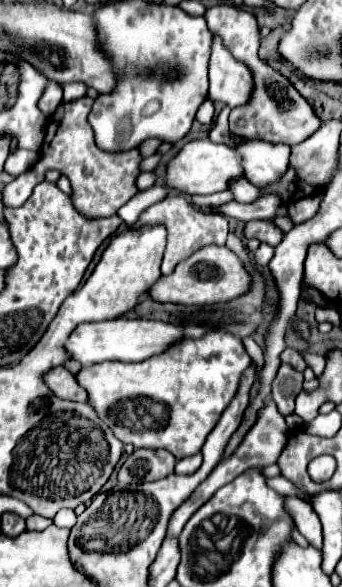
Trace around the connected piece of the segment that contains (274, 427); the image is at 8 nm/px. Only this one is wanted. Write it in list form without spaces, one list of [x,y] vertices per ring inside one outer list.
[[[268,403],[262,411],[260,411],[260,417],[256,421],[256,425],[248,431],[248,435],[244,437],[244,441],[240,443],[240,447],[234,451],[232,457],[224,459],[220,463],[220,467],[216,467],[216,471],[212,471],[212,475],[208,475],[208,479],[204,479],[204,483],[200,483],[200,487],[196,487],[196,491],[172,513],[172,519],[168,523],[168,537],[178,537],[182,527],[186,525],[186,521],[226,483],[230,483],[234,477],[242,475],[246,469],[254,469],[254,467],[268,467],[272,463],[276,463],[278,455],[282,453],[284,449],[284,443],[288,441],[288,427],[286,427],[286,421],[284,417],[278,413],[276,405],[274,403]]]

